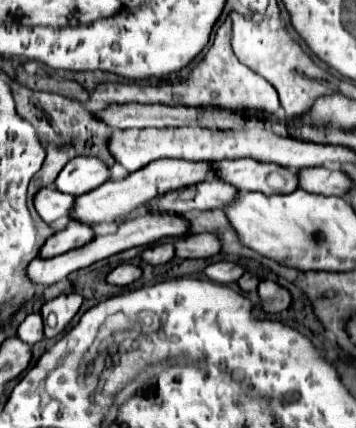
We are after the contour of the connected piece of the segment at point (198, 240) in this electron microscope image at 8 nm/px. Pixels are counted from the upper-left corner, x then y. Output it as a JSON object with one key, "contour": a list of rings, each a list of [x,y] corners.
{"contour":[[[188,234],[174,242],[178,258],[208,258],[220,252],[220,242],[214,234]]]}

